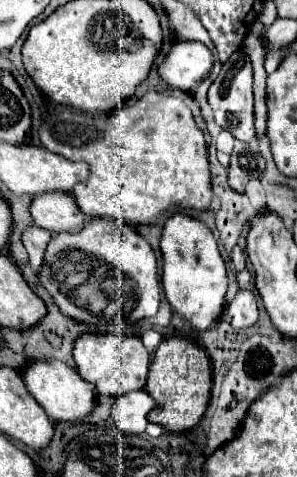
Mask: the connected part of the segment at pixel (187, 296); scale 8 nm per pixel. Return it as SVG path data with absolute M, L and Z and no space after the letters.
M173 214L163 228L161 252L163 252L161 280L171 308L185 320L189 320L197 332L213 328L213 324L221 318L221 312L225 308L227 272L211 230L199 220L187 218L183 214Z

